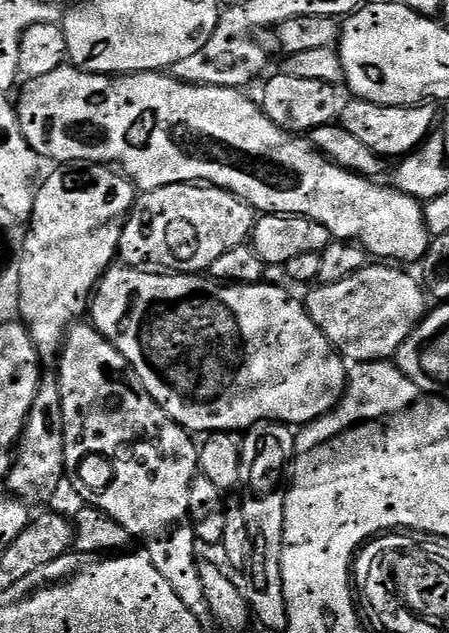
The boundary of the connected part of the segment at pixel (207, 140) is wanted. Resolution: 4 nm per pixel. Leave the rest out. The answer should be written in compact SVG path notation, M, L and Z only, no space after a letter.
M63 66L52 70L52 74L44 74L40 78L35 80L26 80L25 83L21 85L22 93L19 94L18 100L16 96L16 111L18 113L18 121L20 122L20 130L24 134L24 138L28 142L28 146L32 146L35 157L41 158L42 156L46 160L58 160L59 165L65 166L67 164L105 164L107 166L117 166L125 175L129 176L131 180L134 181L135 187L140 189L142 192L151 192L157 188L163 188L164 186L172 186L173 184L196 184L201 182L206 186L213 186L216 188L223 188L228 190L232 194L236 194L241 200L246 201L251 208L257 210L262 214L277 214L280 216L307 216L310 220L315 220L323 224L325 228L330 231L331 237L334 240L348 240L351 242L357 242L366 249L367 253L371 257L377 258L382 262L402 262L398 260L418 260L421 261L426 255L426 251L430 248L430 241L432 239L431 234L428 229L426 229L426 213L424 211L423 205L419 201L412 199L408 194L399 192L397 188L393 186L387 186L378 184L382 182L375 182L373 179L358 176L355 172L349 172L347 168L342 168L339 164L334 164L331 162L327 156L323 156L321 152L314 151L313 144L310 143L309 139L303 138L301 135L295 134L293 132L285 132L280 126L276 126L276 122L272 122L263 114L261 107L257 103L254 104L249 100L245 95L245 91L239 90L237 88L225 88L224 86L200 86L199 84L186 84L183 80L178 80L172 74L167 74L165 71L161 72L135 72L133 74L103 74L100 72L86 72L82 68L75 68L73 66Z

